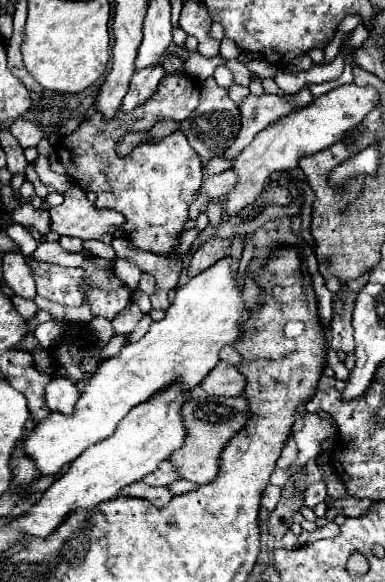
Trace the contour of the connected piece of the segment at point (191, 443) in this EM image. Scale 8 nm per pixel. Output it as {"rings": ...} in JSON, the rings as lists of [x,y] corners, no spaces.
{"rings":[[[197,395],[185,401],[183,405],[183,425],[187,431],[185,443],[181,449],[171,453],[169,461],[173,463],[175,471],[181,479],[193,481],[197,485],[207,485],[211,479],[217,477],[219,455],[225,443],[241,431],[245,421],[249,419],[249,405],[245,397],[209,397]]]}

